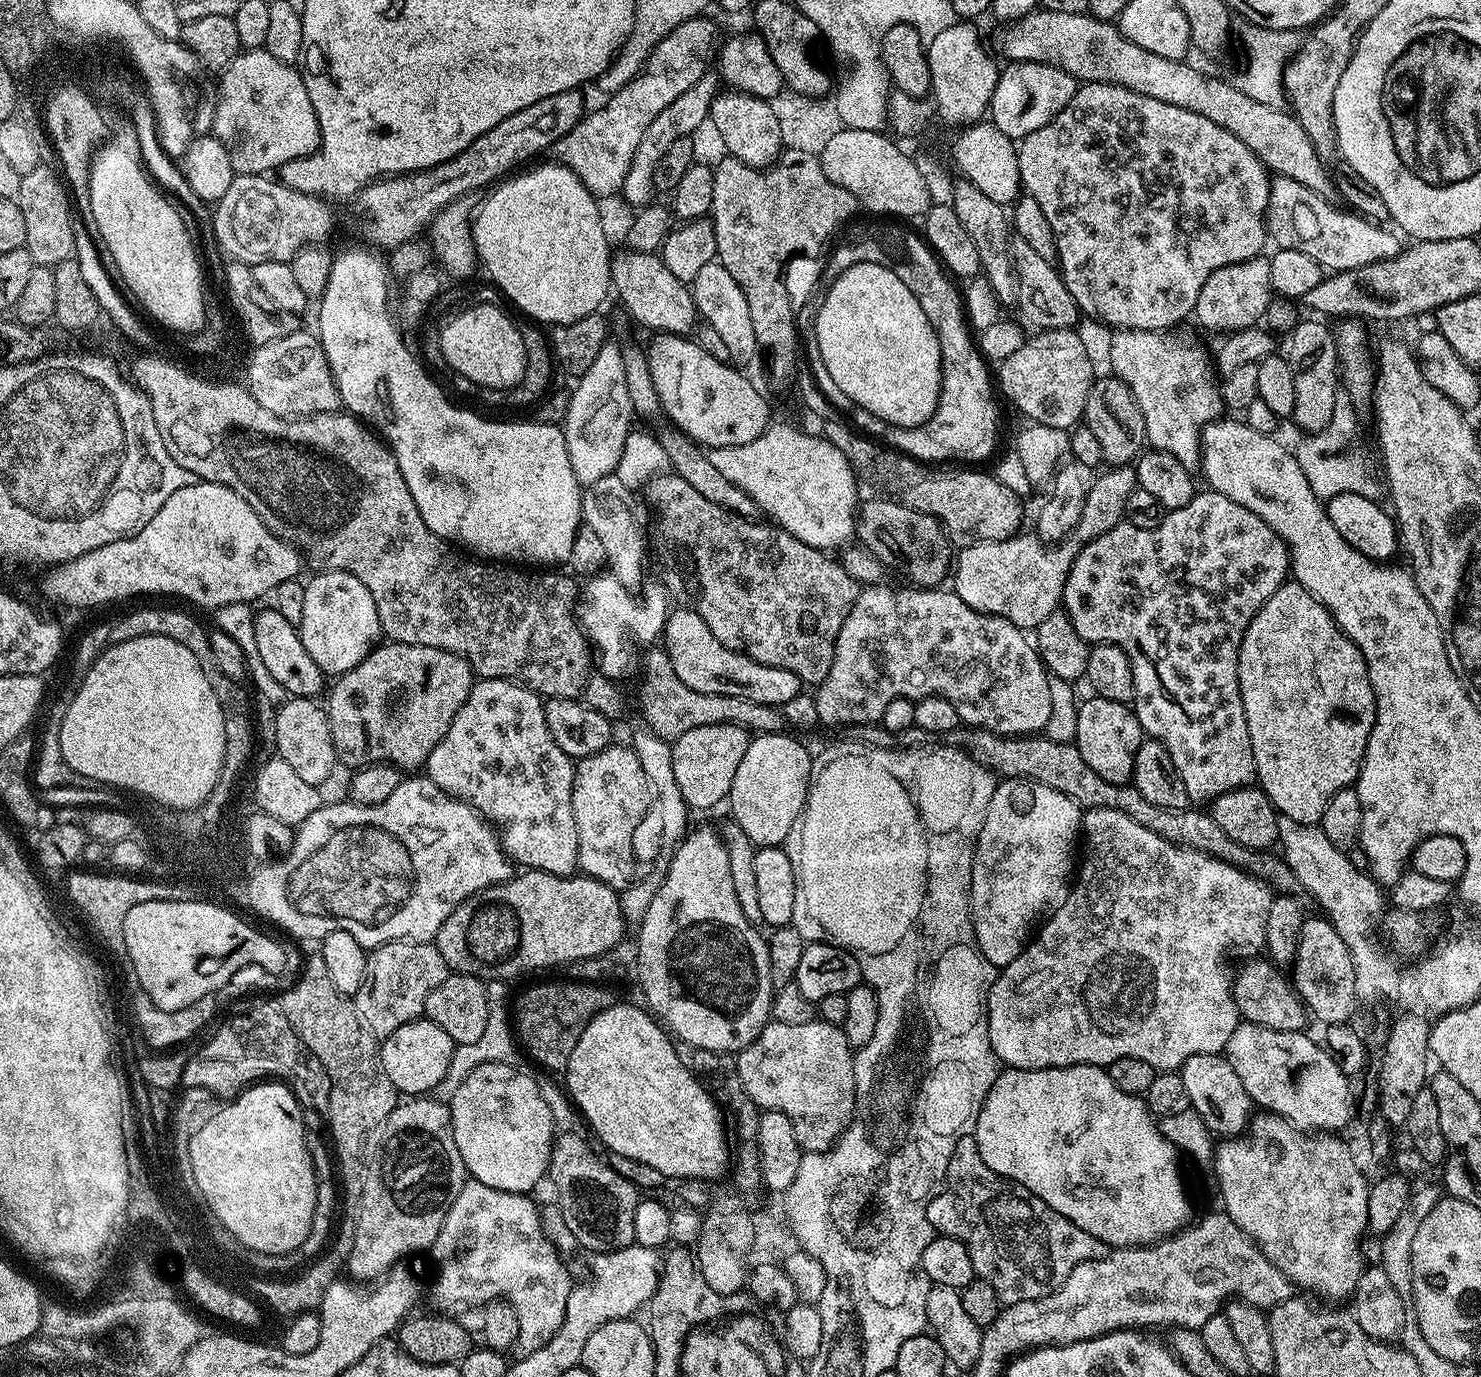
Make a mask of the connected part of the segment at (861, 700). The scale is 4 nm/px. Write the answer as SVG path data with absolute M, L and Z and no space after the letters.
M888 582L870 584L861 587L856 593L856 601L846 616L846 622L842 624L842 630L838 632L836 646L834 648L834 662L830 662L830 670L821 684L815 689L816 705L818 706L818 718L820 724L860 724L859 726L872 726L880 721L882 714L886 714L886 706L894 702L896 696L901 696L913 702L924 696L941 696L946 698L958 710L961 721L972 728L984 728L987 732L997 732L1000 736L1023 736L1036 734L1048 725L1048 719L1052 713L1050 702L1050 686L1052 680L1044 663L1040 660L1040 653L1036 651L1033 641L1028 640L1021 629L1016 628L1010 621L1001 616L992 616L988 612L974 610L958 598L954 590L947 590L940 586L907 586L908 588L891 588Z

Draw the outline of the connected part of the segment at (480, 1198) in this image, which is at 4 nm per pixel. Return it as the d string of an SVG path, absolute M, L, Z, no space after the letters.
M469 1179L462 1186L462 1194L458 1194L458 1198L454 1198L454 1206L450 1206L450 1214L446 1214L446 1222L442 1222L442 1230L438 1234L438 1238L433 1242L430 1249L432 1260L436 1263L436 1281L432 1284L432 1300L437 1304L437 1309L452 1310L448 1308L472 1308L489 1304L492 1300L506 1299L511 1301L516 1308L516 1313L520 1319L520 1339L521 1345L525 1344L528 1352L538 1350L546 1342L550 1342L550 1338L554 1338L554 1334L558 1330L558 1326L562 1326L562 1318L566 1318L566 1299L573 1290L574 1279L568 1273L566 1265L560 1261L560 1256L556 1253L556 1248L552 1245L550 1237L544 1233L544 1224L540 1221L540 1208L532 1201L531 1195L523 1192L503 1192L495 1189L494 1186L488 1186L474 1179Z

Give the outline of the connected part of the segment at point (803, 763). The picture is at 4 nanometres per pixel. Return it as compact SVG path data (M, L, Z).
M756 734L749 739L746 754L738 762L738 771L728 791L727 807L732 807L731 819L757 848L783 845L807 802L811 782L813 753L800 740L789 734Z

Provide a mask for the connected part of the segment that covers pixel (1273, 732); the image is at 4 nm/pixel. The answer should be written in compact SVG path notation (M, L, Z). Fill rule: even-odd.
M1286 582L1281 588L1274 590L1274 594L1270 594L1270 598L1256 611L1248 627L1244 630L1244 637L1240 643L1240 653L1238 654L1238 682L1242 694L1242 706L1246 714L1246 726L1250 730L1251 749L1254 750L1256 777L1259 787L1264 789L1267 796L1272 799L1272 804L1276 807L1277 813L1285 819L1302 822L1303 824L1319 825L1329 798L1338 790L1351 787L1360 775L1365 748L1368 745L1368 731L1372 729L1372 723L1376 721L1376 699L1372 693L1368 667L1364 661L1362 650L1358 650L1356 643L1336 625L1335 618L1328 613L1326 606L1322 602L1318 602L1313 598L1302 585L1295 582ZM1330 674L1336 674L1338 682L1336 682L1334 694L1328 696L1328 689L1324 688L1324 686L1328 686L1326 680L1330 678Z

